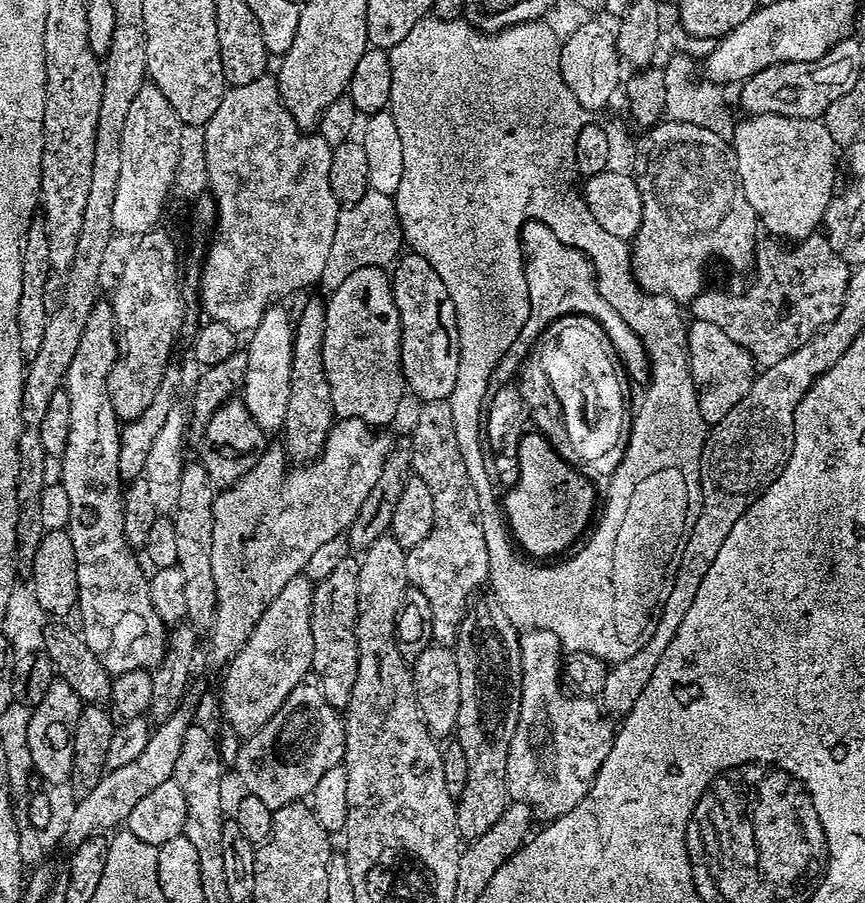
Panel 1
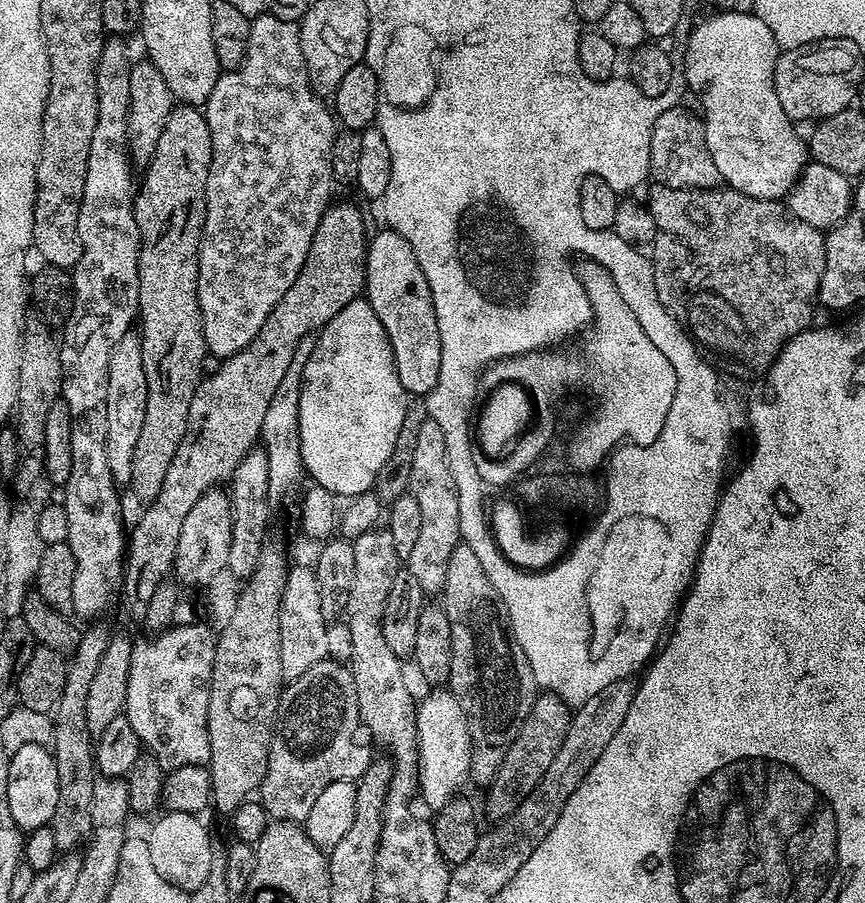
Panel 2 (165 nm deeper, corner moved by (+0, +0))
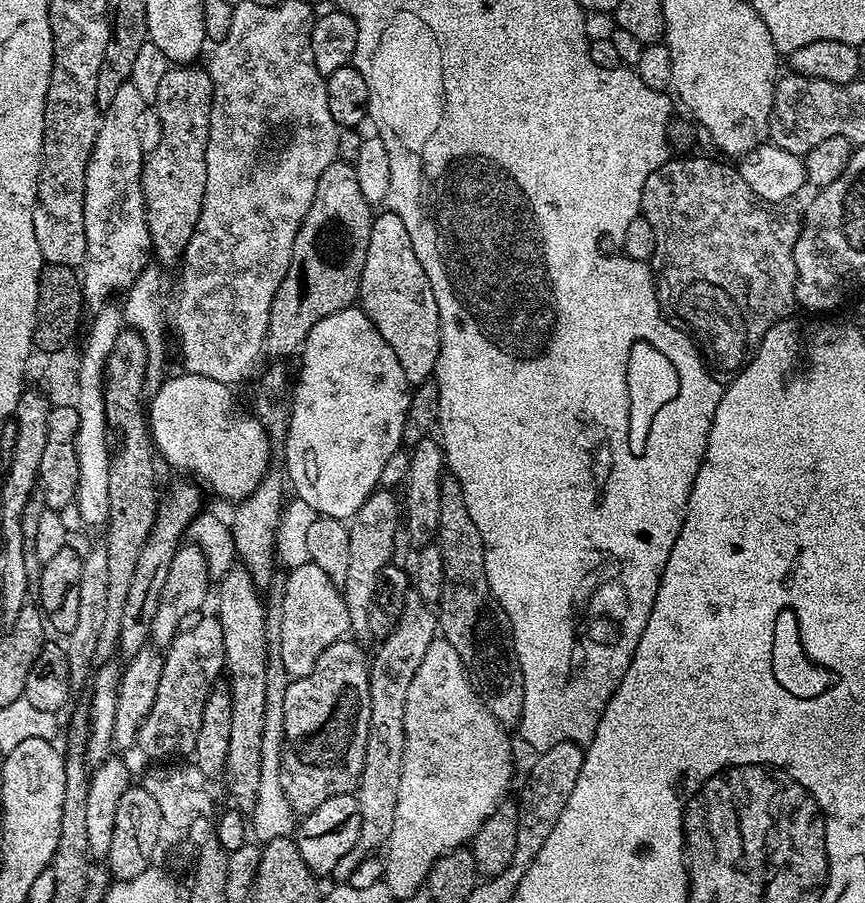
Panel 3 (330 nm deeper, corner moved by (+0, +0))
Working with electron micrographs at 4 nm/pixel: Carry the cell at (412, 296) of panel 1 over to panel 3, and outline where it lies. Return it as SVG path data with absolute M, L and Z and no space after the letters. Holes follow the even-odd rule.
M387 210L381 212L372 222L358 304L370 322L374 322L378 334L390 342L390 350L394 350L409 385L427 384L433 379L440 353L438 302L434 302L430 278L422 270L418 254L414 254L414 242L410 242L402 218Z

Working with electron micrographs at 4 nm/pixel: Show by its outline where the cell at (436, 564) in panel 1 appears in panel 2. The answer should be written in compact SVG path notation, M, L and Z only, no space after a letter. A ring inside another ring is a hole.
M427 420L418 429L414 445L414 466L410 470L408 492L422 509L422 526L414 551L406 561L406 571L418 578L418 586L426 594L439 593L446 582L450 566L450 554L462 543L460 535L460 511L458 510L458 490L454 486L454 474L446 454L446 438L438 422Z

